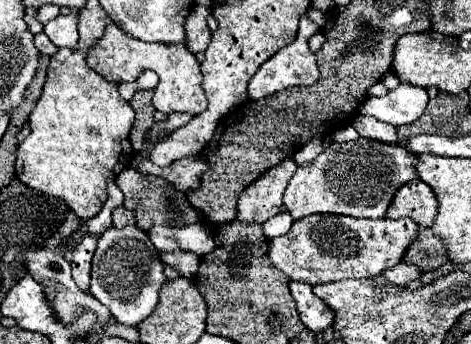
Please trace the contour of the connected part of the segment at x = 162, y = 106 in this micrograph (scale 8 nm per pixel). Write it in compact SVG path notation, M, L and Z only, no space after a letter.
M108 26L104 36L98 40L98 46L90 50L86 60L94 72L98 72L102 78L114 84L132 82L144 70L154 70L160 76L160 82L154 88L154 108L164 114L172 114L172 112L200 114L208 106L208 100L200 86L202 82L200 64L184 44L150 44L132 38L130 34L122 32L118 26Z

